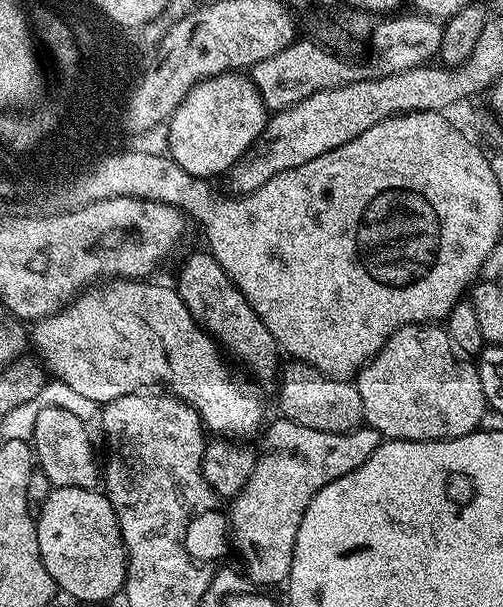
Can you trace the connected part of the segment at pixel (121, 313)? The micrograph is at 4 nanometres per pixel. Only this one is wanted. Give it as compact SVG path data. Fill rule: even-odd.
M113 279L86 288L70 303L30 328L29 343L32 348L35 346L34 354L54 378L97 405L158 385L181 402L188 403L199 414L208 432L215 431L211 433L232 441L247 441L250 435L258 436L265 418L263 399L254 387L256 384L250 378L242 379L231 372L232 364L221 354L219 344L199 326L199 320L191 316L174 286L162 287L151 282L155 281Z

